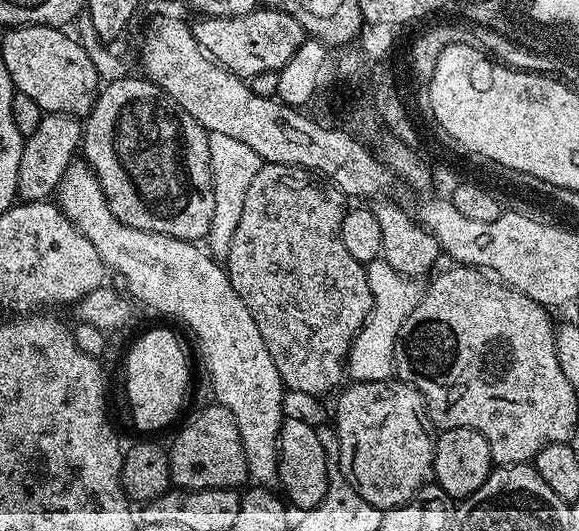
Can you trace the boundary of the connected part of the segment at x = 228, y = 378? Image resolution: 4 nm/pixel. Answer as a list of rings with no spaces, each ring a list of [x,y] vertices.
[[[85,163],[66,167],[59,186],[59,208],[66,219],[99,251],[106,266],[125,280],[124,288],[149,309],[186,325],[205,348],[201,361],[208,373],[216,404],[235,415],[241,440],[245,472],[257,487],[273,487],[279,482],[281,422],[287,390],[267,351],[259,327],[231,287],[224,268],[200,244],[168,237],[162,233],[127,227],[115,219],[96,173]]]

